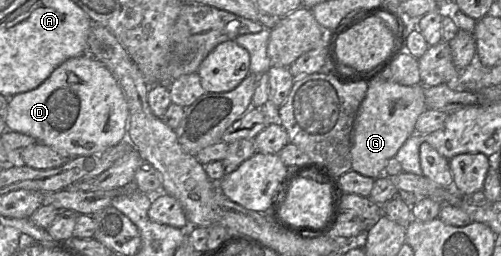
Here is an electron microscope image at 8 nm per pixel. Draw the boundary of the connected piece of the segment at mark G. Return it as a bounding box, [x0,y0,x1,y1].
[351,78,427,179]

